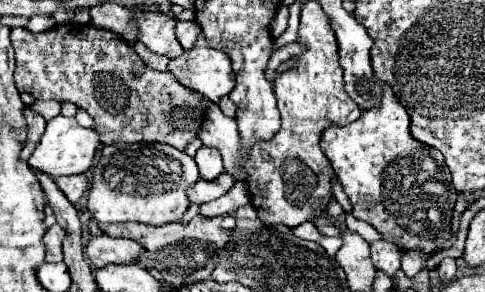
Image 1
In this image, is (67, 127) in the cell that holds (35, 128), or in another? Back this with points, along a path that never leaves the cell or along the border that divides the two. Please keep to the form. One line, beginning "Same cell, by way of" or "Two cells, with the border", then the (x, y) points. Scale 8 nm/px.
Two cells, with the border (28, 162), (32, 153), (36, 150), (36, 147), (40, 142), (41, 136), (45, 131), (45, 126), (47, 122)

